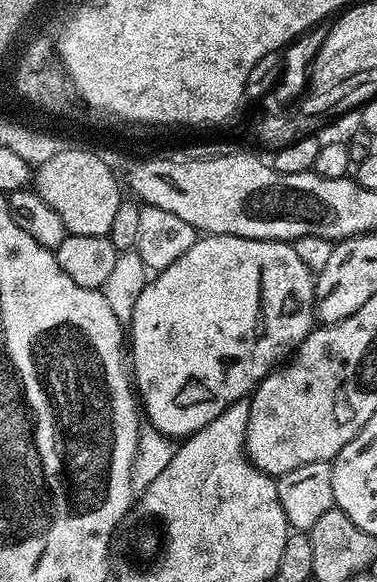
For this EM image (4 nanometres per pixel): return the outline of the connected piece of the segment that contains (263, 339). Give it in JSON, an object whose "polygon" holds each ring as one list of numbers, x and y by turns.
{"polygon":[[221,233,201,236,190,247,190,251,186,251,186,255,174,259,174,263,170,263,170,267,159,270,147,282,134,305,133,317,130,322,130,373,134,378,134,389,138,394,138,401,142,406,142,413,147,424,149,421,148,425,153,430,167,438,185,439,192,433,197,433,202,427,206,427,206,423,218,419,218,415,222,415,222,411,226,411,235,401,245,400,260,384,260,380,268,376,285,359,291,358,296,348,312,332,318,321,316,316,317,300,314,270,306,267,306,263,302,263,302,259,298,259,295,244,286,241,263,241,249,237,235,237]]}

